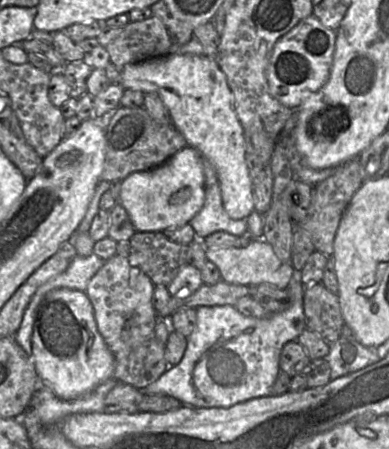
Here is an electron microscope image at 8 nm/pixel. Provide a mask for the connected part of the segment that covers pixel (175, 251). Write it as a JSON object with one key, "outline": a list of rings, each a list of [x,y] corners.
{"outline":[[[136,232],[129,240],[127,259],[131,266],[139,268],[155,286],[168,286],[187,263],[189,245],[169,240],[163,232]]]}

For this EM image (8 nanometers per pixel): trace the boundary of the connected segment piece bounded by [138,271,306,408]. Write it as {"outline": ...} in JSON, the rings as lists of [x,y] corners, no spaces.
{"outline":[[[294,272],[285,289],[291,299],[290,306],[261,319],[246,317],[233,305],[196,308],[196,326],[187,338],[181,361],[168,367],[155,382],[138,390],[143,395],[168,395],[178,399],[183,406],[197,408],[229,408],[254,398],[271,396],[272,386],[280,372],[283,346],[297,340],[306,329],[303,307],[305,286],[300,272]]]}

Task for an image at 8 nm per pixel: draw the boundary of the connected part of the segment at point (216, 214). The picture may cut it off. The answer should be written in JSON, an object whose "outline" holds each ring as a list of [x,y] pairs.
{"outline":[[[200,155],[205,175],[205,202],[190,221],[196,238],[203,240],[212,233],[224,231],[238,237],[248,237],[245,219],[234,220],[225,211],[216,169],[212,162]]]}

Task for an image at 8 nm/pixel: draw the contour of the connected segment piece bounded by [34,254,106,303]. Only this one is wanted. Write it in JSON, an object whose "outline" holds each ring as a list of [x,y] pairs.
{"outline":[[[95,254],[87,257],[76,255],[64,272],[40,286],[34,295],[39,295],[39,303],[41,303],[44,296],[54,289],[70,288],[85,292],[89,281],[105,262]]]}

